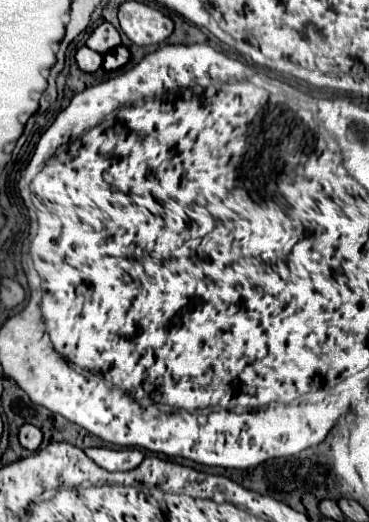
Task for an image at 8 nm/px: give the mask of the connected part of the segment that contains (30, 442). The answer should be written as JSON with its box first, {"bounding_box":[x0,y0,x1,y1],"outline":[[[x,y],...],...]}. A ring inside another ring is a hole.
{"bounding_box":[17,423,43,451],"outline":[[[25,423],[25,425],[21,425],[21,427],[19,427],[17,439],[19,439],[21,447],[25,447],[25,449],[29,449],[29,451],[37,451],[37,449],[39,449],[39,445],[41,445],[43,435],[41,435],[41,431],[39,431],[35,425]]]}

